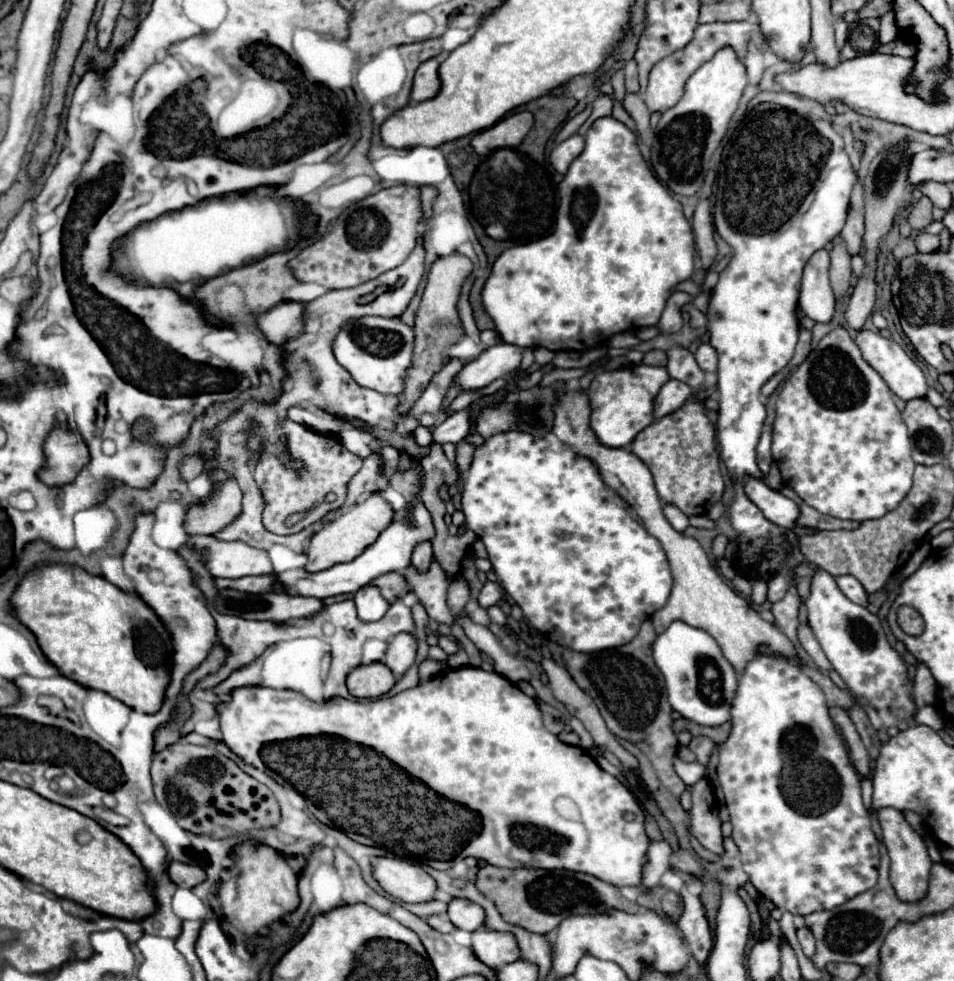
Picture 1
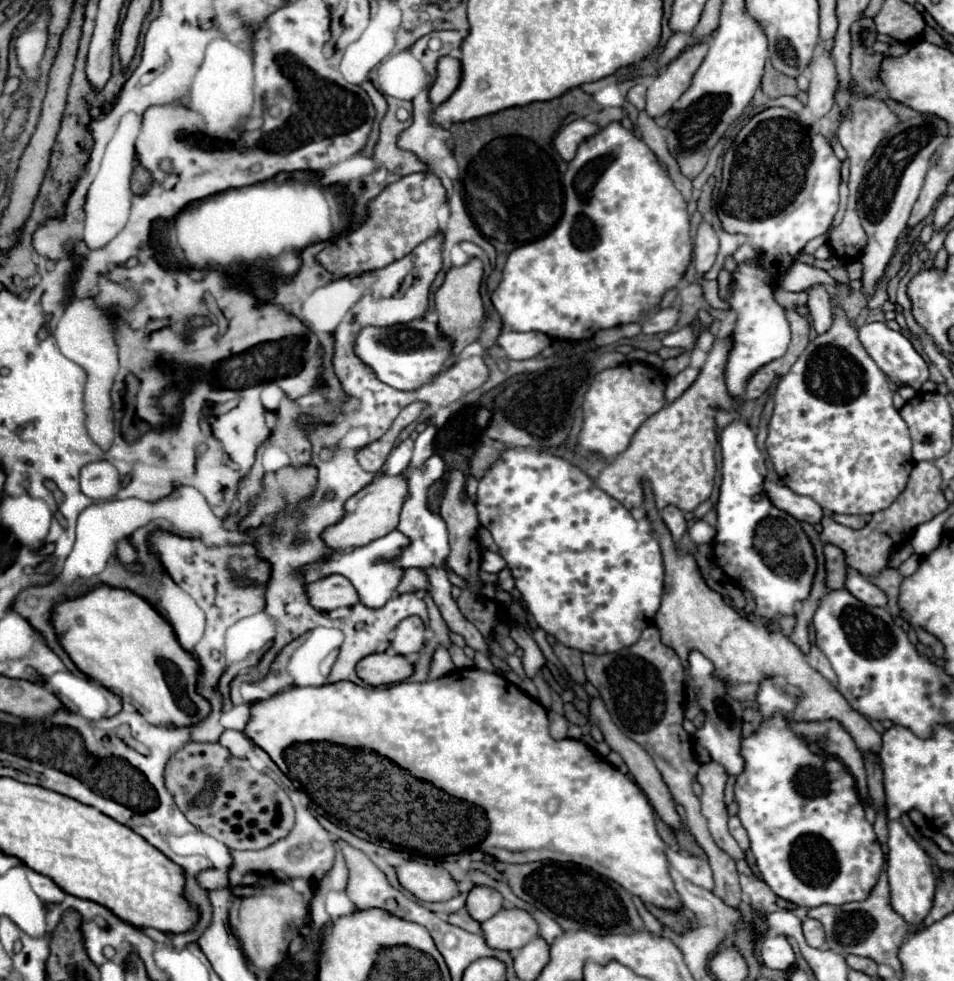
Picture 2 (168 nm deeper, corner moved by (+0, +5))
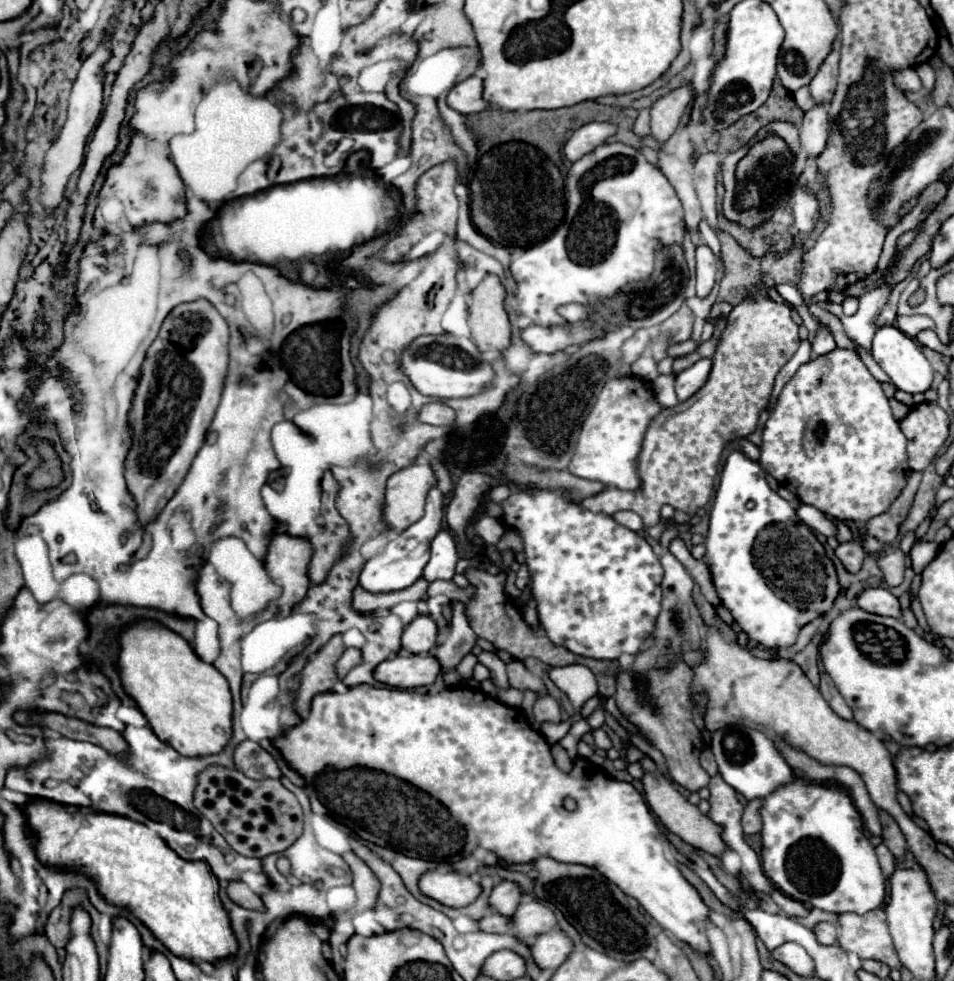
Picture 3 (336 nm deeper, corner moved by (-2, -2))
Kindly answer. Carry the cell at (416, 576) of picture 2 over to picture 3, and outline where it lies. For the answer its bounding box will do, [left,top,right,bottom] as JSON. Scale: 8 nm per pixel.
[424,580,472,600]

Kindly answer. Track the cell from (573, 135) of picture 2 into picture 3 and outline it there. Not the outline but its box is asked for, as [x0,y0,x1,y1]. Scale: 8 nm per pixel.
[564,122,616,162]

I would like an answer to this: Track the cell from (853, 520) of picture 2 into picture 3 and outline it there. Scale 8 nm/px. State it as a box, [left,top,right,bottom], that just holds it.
[864,472,922,544]

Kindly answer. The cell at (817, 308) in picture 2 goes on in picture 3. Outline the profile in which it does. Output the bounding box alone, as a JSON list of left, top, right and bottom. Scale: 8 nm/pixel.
[812,328,836,356]

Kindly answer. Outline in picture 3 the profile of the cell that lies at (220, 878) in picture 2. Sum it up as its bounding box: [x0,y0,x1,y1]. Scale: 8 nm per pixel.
[226,882,262,910]

